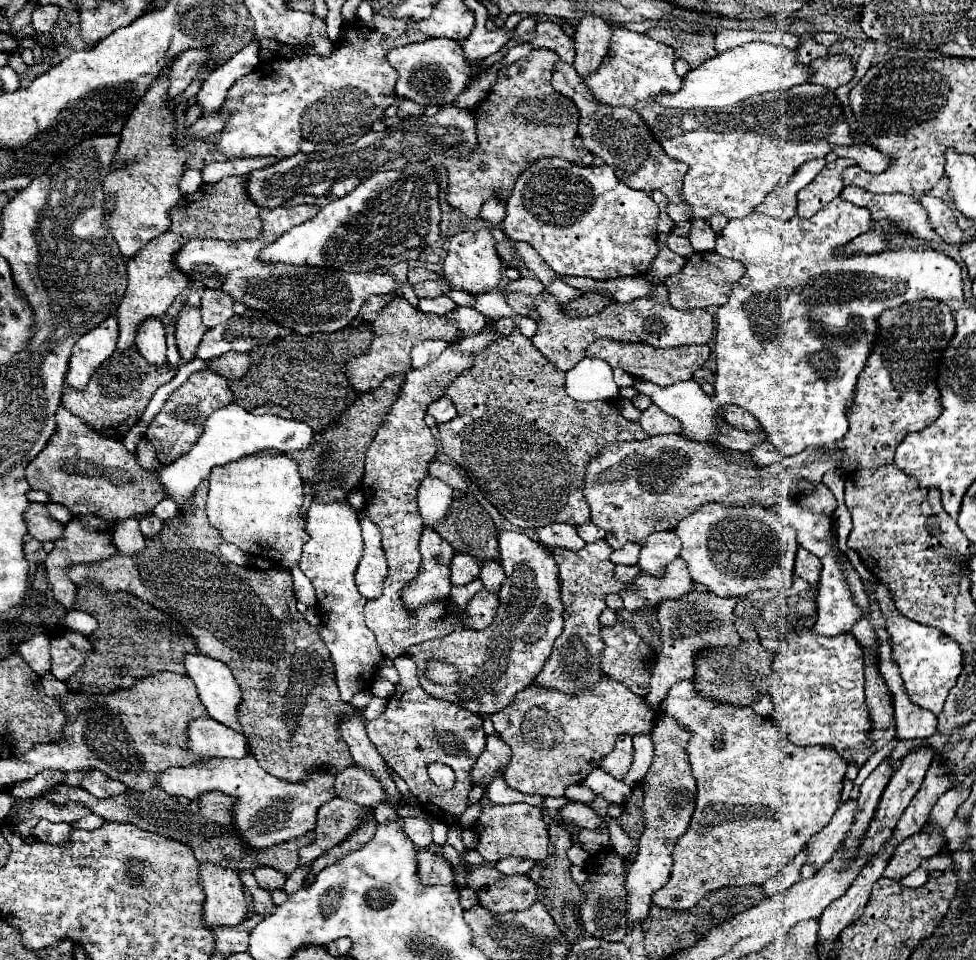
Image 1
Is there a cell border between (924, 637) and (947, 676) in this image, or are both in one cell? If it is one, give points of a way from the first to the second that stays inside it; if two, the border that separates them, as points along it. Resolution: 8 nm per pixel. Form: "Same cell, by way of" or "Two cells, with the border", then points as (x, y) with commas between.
Same cell, by way of (940, 656)

